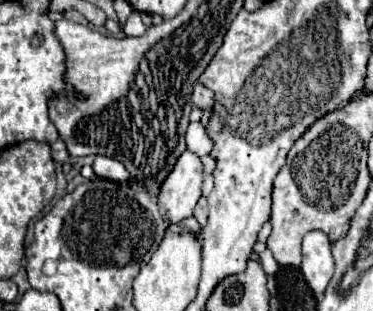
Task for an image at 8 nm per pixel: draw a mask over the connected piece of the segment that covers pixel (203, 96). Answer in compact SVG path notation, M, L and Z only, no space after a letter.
M197 82L193 86L193 92L191 92L191 104L197 106L197 108L201 108L201 110L211 108L213 106L213 92Z

